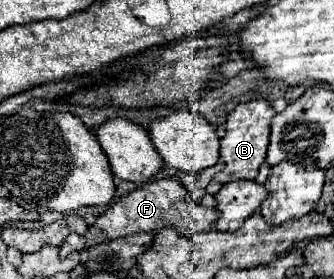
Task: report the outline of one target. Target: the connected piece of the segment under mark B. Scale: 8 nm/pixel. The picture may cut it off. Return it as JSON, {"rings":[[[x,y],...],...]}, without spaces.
{"rings":[[[252,99],[248,103],[238,105],[226,121],[226,135],[220,141],[220,161],[224,169],[216,173],[214,181],[224,185],[234,179],[256,179],[260,165],[266,161],[268,151],[268,137],[270,137],[270,121],[276,115],[272,105],[266,99]]]}

